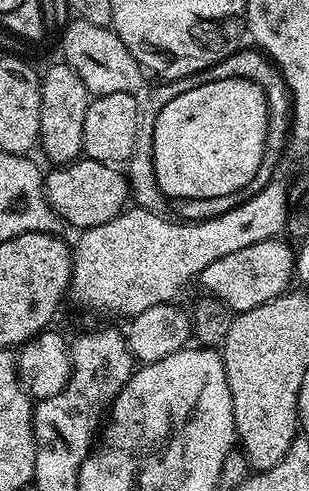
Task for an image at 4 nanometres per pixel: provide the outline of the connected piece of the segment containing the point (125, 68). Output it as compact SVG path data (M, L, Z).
M71 19L62 31L63 53L67 56L64 57L65 63L73 71L77 71L77 75L81 75L81 83L85 83L88 93L95 97L104 97L118 93L140 92L145 70L129 51L129 47L121 43L114 28L97 27L94 23Z

